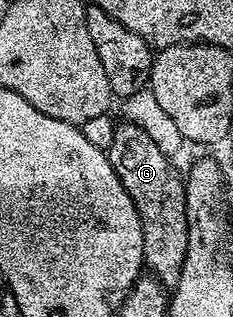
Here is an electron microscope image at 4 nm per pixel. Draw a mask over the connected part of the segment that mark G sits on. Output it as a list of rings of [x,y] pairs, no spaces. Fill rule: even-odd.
[[[119,122],[115,125],[113,146],[105,149],[109,162],[121,178],[121,186],[133,198],[137,214],[141,218],[143,262],[146,271],[164,288],[173,290],[181,278],[181,266],[185,266],[185,250],[189,246],[189,222],[187,221],[187,186],[181,172],[171,165],[172,157],[141,130],[141,126]]]

